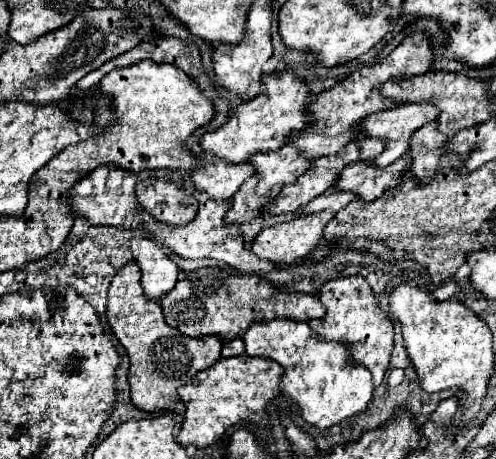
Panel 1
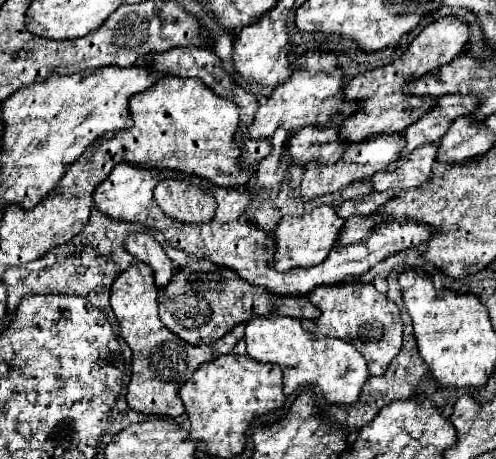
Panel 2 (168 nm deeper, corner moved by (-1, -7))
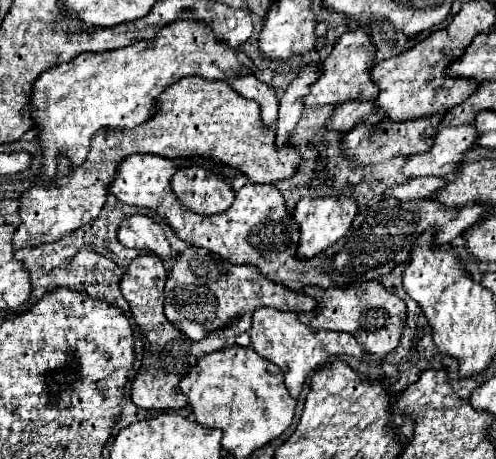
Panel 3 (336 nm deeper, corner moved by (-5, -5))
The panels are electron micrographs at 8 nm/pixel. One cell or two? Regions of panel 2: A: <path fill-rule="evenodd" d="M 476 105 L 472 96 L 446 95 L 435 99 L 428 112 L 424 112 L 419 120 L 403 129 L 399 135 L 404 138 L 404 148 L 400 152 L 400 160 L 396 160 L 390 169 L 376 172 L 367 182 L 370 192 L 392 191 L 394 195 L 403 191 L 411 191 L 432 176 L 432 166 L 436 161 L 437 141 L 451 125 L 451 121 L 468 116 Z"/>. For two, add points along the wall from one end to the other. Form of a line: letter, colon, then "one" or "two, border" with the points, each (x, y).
A: two, border (435, 143), (425, 143), (413, 152), (400, 158)

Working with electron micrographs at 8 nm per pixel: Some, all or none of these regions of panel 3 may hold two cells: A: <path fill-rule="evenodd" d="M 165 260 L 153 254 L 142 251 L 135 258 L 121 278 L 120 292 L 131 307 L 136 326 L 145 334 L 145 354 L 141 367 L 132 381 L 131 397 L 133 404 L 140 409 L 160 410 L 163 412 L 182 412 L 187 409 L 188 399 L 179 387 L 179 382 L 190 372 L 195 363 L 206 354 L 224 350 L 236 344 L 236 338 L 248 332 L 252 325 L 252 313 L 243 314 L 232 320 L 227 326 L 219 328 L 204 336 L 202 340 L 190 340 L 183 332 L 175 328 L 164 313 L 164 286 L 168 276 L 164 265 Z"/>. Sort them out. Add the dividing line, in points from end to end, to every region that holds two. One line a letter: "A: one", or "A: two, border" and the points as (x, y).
A: one

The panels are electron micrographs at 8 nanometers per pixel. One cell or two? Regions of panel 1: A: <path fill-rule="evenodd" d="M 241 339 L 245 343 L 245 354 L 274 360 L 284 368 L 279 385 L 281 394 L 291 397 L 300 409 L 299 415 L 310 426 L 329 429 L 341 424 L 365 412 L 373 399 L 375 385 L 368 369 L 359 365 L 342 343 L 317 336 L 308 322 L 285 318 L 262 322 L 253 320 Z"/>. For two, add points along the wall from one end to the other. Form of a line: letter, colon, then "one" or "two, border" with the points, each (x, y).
A: one

